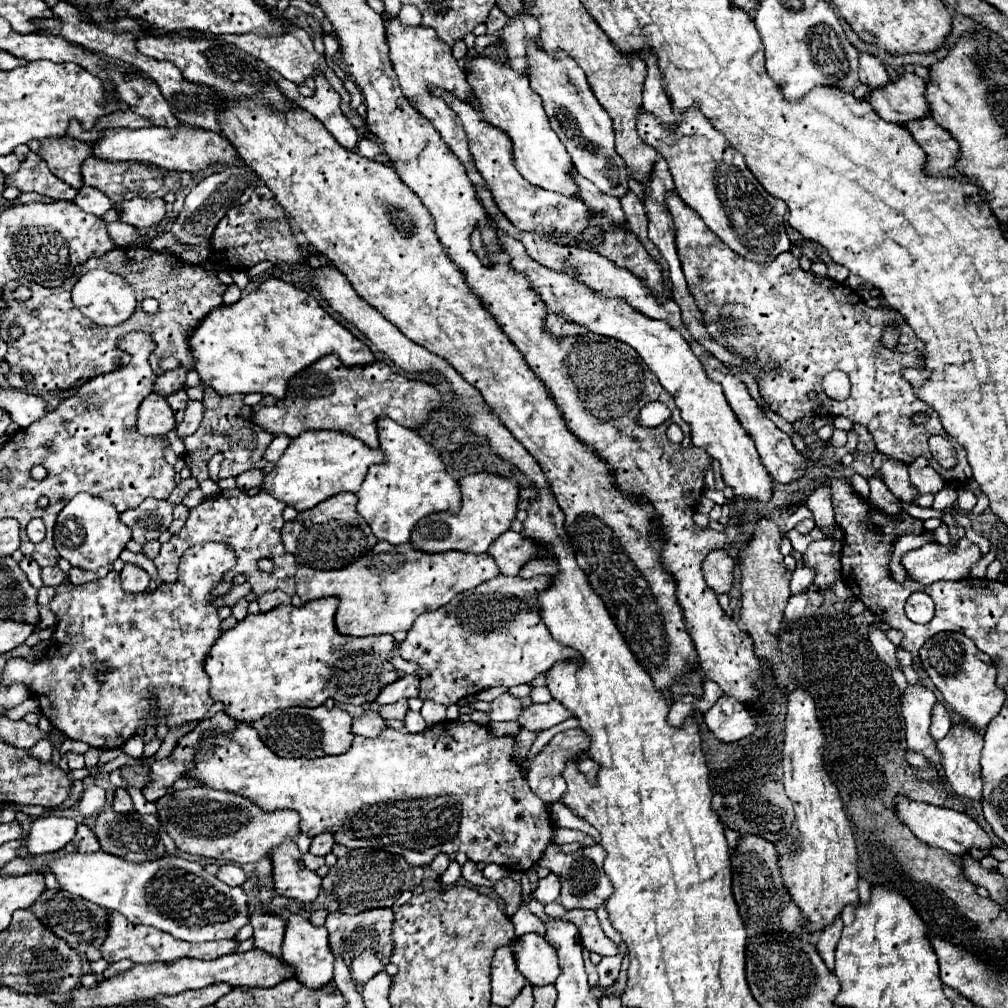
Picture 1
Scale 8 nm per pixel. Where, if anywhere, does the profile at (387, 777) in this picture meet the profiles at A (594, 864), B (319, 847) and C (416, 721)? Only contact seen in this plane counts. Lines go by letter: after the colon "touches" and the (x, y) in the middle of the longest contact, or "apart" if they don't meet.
A: touches (543, 851)
B: touches (328, 832)
C: touches (415, 732)

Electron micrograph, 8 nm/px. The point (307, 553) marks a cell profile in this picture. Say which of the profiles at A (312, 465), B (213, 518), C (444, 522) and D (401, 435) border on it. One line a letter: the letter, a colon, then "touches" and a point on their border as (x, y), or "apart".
A: touches (327, 498)
B: touches (285, 548)
C: apart
D: touches (364, 519)

